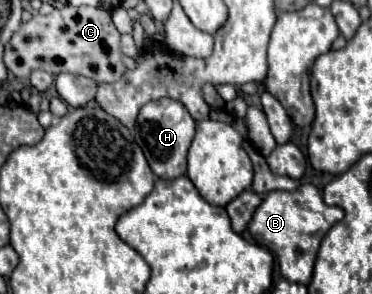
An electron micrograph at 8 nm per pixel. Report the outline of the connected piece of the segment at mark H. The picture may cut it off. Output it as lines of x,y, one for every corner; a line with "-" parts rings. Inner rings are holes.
158,99
146,103
138,115
134,139
144,151
144,157
156,177
174,179
186,175
186,155
194,139
194,119
190,117
182,103
174,99

